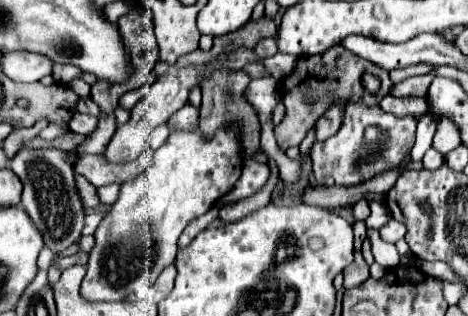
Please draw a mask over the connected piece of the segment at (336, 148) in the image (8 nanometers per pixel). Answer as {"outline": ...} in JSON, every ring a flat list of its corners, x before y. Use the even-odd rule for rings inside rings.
{"outline":[[348,104,344,110,344,122,342,128,328,140,324,142,314,142,312,146,312,166,314,166,314,176,318,184,322,186,352,186,362,180,372,178,374,174,388,170,412,150,414,146,414,130,416,122,414,118,396,118,386,112,382,112,380,106,364,106,364,104],[370,124,378,124,386,128,388,136,376,146,362,146,362,134,364,128]]}

